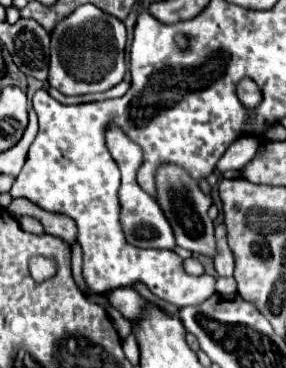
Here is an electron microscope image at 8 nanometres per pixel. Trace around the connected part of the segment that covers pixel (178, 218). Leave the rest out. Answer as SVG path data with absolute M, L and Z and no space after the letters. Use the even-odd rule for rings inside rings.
M160 165L160 171L156 171L156 185L158 185L158 203L162 211L166 213L174 235L176 235L176 245L184 247L192 253L206 255L206 257L216 257L216 237L214 237L214 223L208 217L208 207L212 205L212 199L206 197L176 165Z

